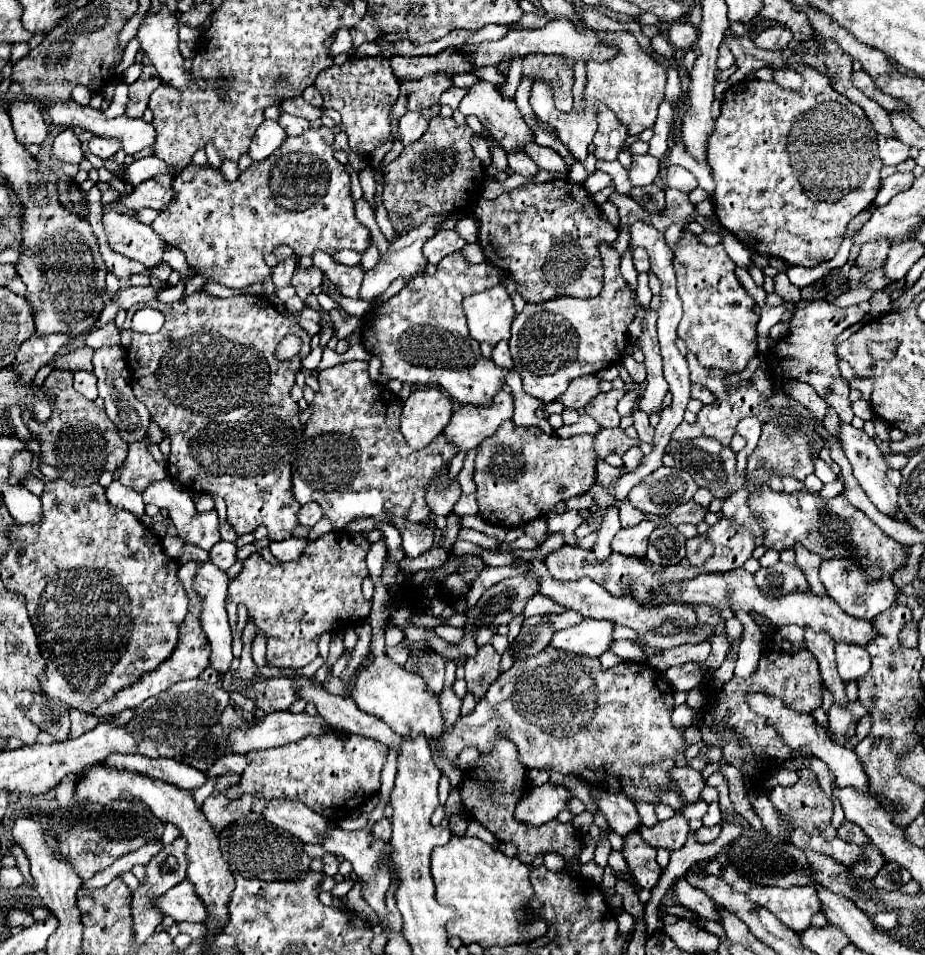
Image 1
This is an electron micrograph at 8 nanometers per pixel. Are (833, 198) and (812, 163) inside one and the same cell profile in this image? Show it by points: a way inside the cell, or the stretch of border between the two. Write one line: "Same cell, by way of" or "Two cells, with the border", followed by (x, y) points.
Same cell, by way of (827, 197)

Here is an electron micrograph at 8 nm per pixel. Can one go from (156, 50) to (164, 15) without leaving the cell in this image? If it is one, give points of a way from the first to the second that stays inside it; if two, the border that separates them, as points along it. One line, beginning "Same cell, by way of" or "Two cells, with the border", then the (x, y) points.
Same cell, by way of (158, 32)

